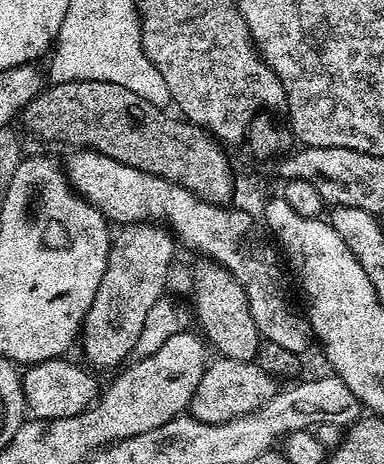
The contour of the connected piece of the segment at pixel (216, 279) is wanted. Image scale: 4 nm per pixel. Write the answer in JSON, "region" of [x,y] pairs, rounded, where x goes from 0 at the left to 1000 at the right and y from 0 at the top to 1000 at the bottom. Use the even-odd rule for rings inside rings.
{"region":[[[516,560],[516,567],[505,573],[505,677],[516,683],[518,698],[526,700],[529,713],[523,711],[523,718],[531,722],[534,735],[549,748],[557,744],[576,769],[625,776],[628,780],[656,780],[669,774],[677,722],[669,711],[667,690],[656,690],[646,638],[635,629],[630,614],[583,575],[570,573],[565,565]]]}

